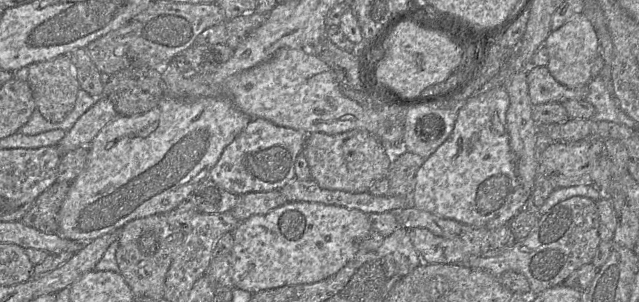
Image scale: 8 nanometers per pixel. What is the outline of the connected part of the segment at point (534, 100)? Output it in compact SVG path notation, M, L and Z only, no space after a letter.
M530 66L527 71L529 97L533 106L570 99L585 99L589 86L568 87L558 82L547 67Z

